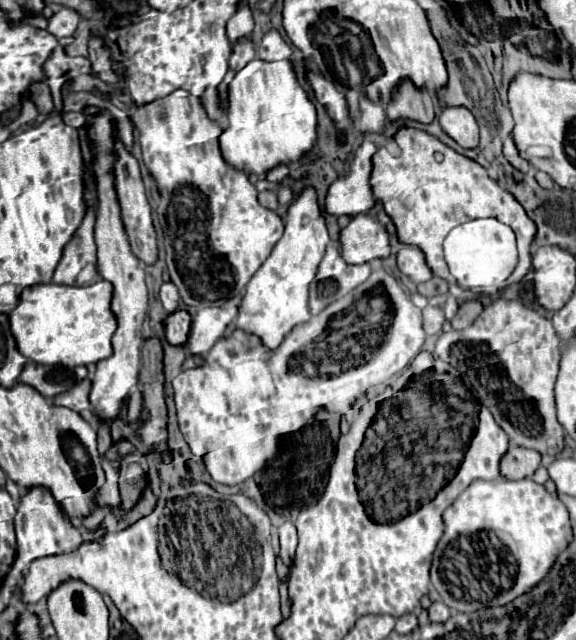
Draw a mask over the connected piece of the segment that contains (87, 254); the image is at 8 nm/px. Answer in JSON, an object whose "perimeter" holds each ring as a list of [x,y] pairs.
{"perimeter":[[[89,187],[85,189],[85,201],[87,201],[87,215],[81,223],[81,227],[77,229],[75,237],[67,243],[63,257],[55,269],[53,281],[55,283],[63,283],[63,285],[75,285],[75,279],[79,275],[79,271],[87,265],[87,263],[95,263],[97,255],[95,255],[95,239],[93,239],[93,225],[95,225],[95,211],[93,211],[93,193],[89,191]]]}

